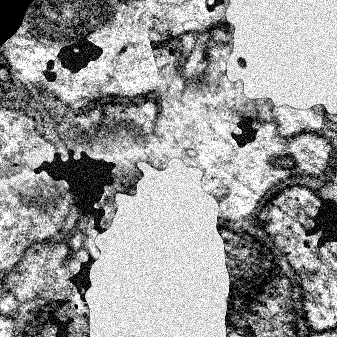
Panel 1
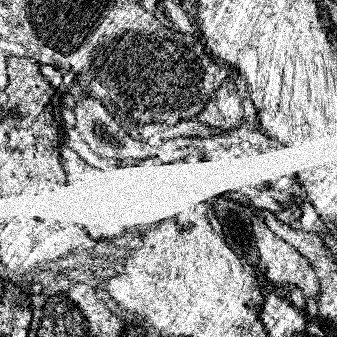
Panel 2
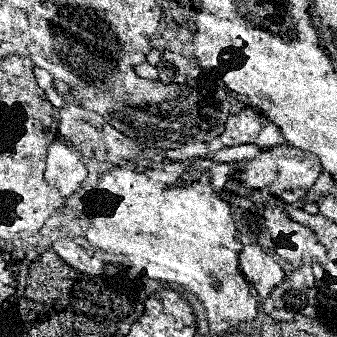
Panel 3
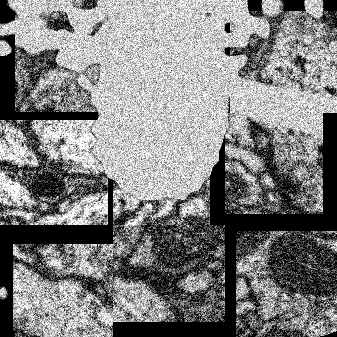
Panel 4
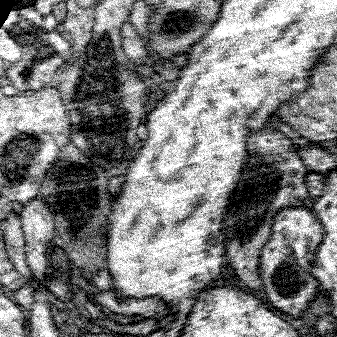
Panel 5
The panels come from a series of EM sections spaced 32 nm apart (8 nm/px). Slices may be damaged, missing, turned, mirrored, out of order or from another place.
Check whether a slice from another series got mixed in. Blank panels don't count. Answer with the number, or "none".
5

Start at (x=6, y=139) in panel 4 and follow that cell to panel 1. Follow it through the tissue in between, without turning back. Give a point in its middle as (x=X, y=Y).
(x=296, y=118)

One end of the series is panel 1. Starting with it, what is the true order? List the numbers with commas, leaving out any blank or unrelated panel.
1, 3, 2, 4

